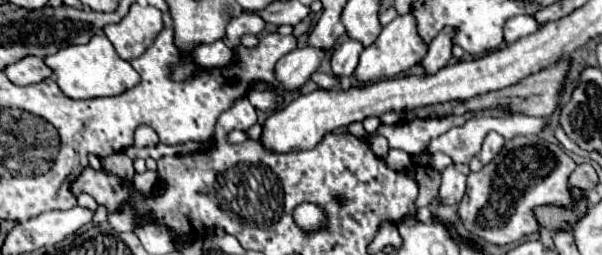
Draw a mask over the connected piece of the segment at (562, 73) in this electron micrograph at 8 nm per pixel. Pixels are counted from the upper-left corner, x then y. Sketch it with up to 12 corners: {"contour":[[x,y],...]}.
{"contour":[[569,57],[519,83],[473,97],[453,113],[507,105],[547,117],[559,105]]}

